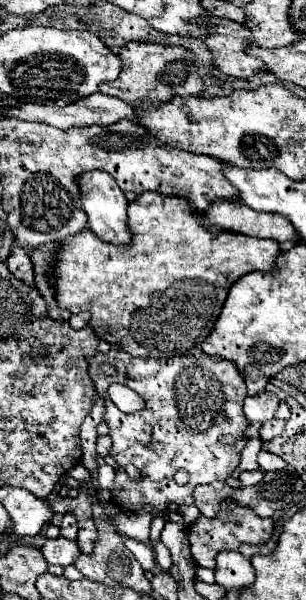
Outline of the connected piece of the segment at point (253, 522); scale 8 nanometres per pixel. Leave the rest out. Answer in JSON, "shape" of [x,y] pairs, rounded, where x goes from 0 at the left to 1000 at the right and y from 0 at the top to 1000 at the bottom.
{"shape":[[[729,833],[716,853],[696,863],[650,860],[618,877],[618,910],[637,937],[663,947],[703,947],[703,927],[722,917],[775,917],[788,907],[873,907],[892,890],[892,863],[853,863],[820,847],[761,833]]]}

